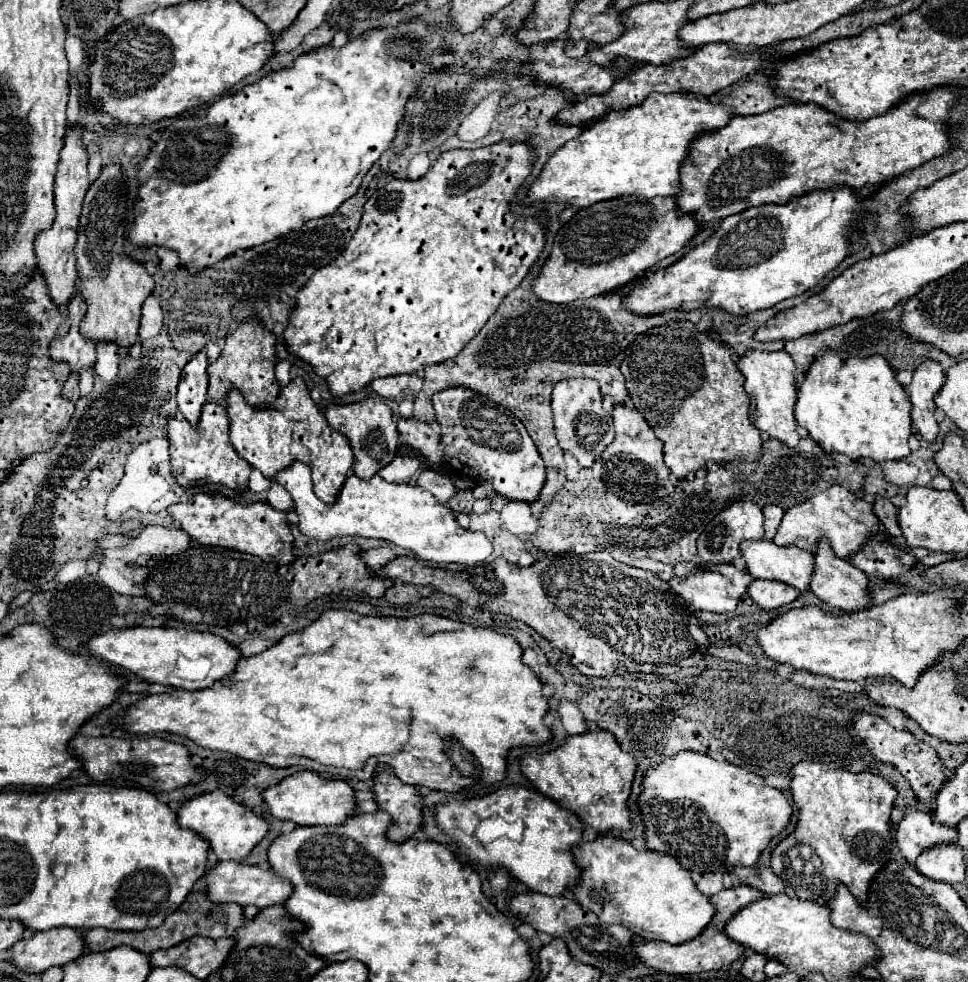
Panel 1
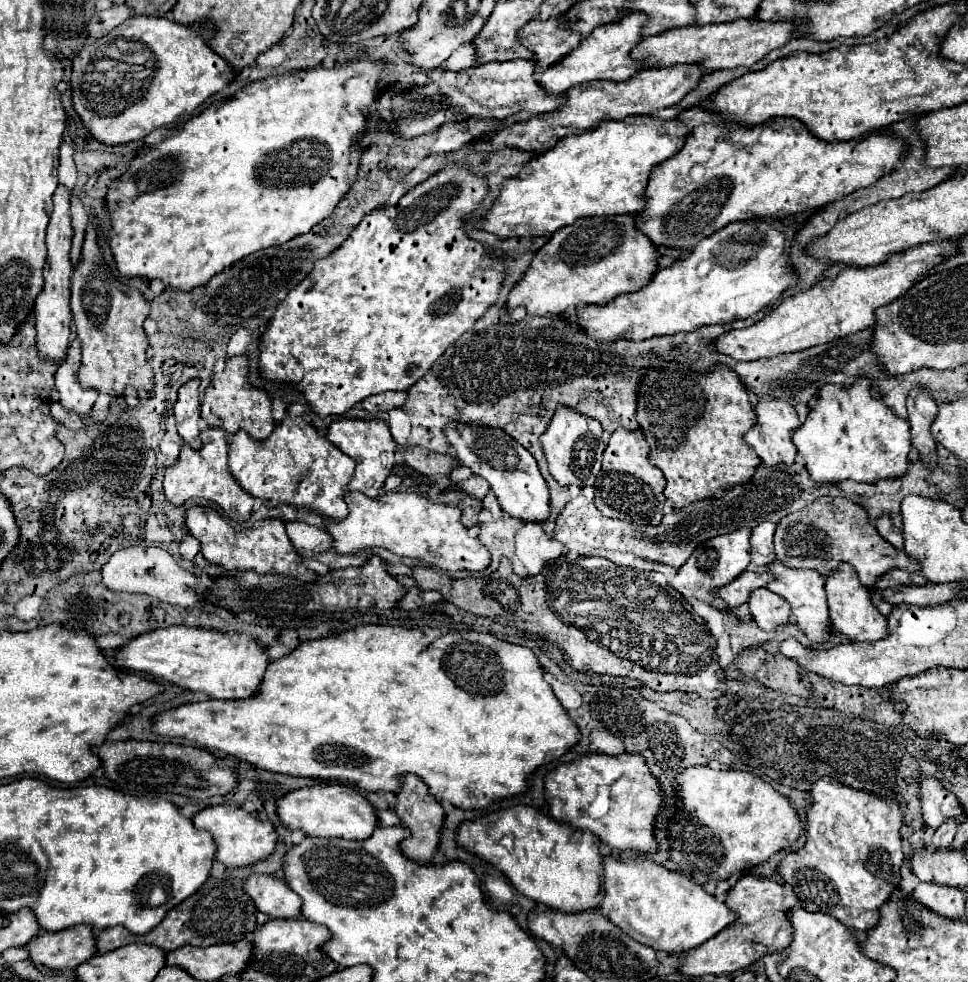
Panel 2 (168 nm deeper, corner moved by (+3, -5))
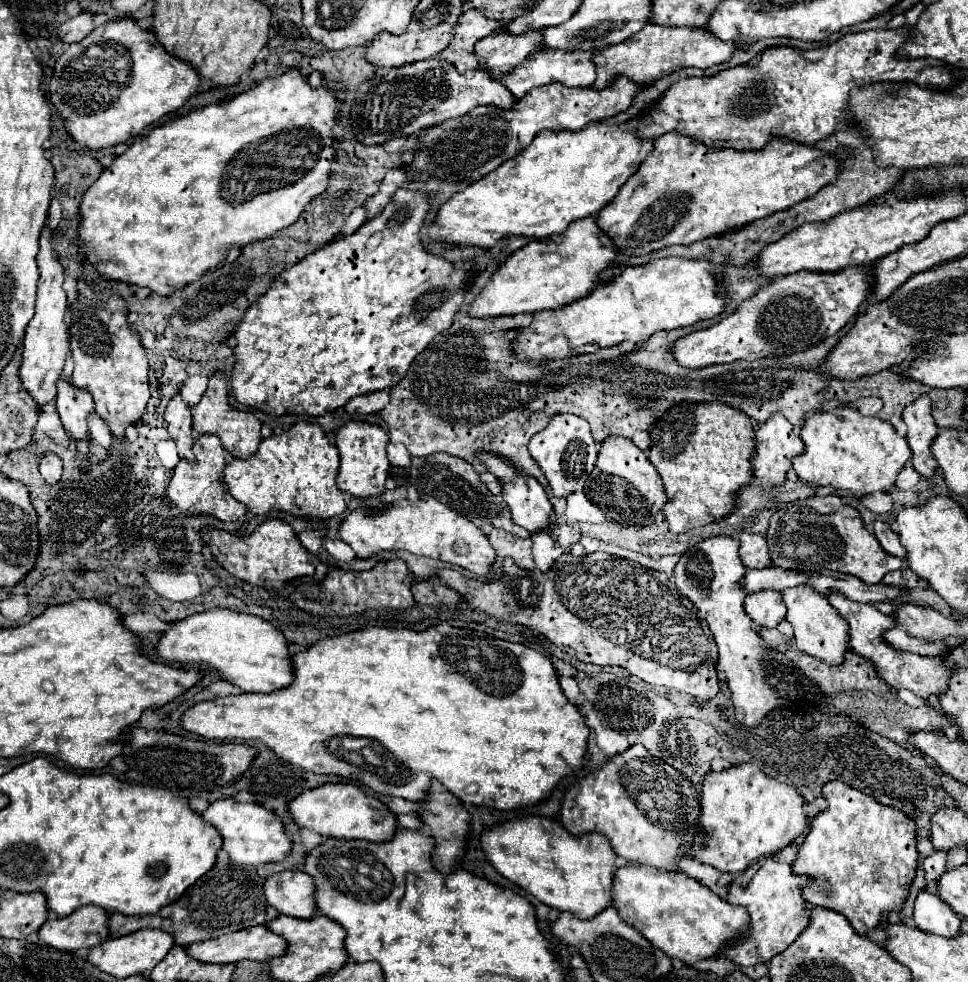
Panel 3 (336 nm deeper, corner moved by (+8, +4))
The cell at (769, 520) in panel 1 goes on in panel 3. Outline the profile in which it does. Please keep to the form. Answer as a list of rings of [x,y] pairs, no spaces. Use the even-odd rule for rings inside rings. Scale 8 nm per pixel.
[[[743,531],[739,535],[739,541],[741,541],[739,555],[741,555],[745,567],[761,569],[761,567],[769,567],[771,565],[767,543],[765,543],[765,535]]]

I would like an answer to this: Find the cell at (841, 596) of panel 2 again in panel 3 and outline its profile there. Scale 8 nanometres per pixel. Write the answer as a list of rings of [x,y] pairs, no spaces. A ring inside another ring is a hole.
[[[829,591],[827,601],[849,623],[849,647],[855,649],[855,653],[859,653],[865,659],[869,659],[877,667],[879,675],[891,687],[909,689],[909,691],[913,691],[915,695],[919,695],[923,699],[933,699],[933,697],[937,697],[939,693],[943,693],[947,689],[947,681],[951,677],[951,669],[947,669],[943,665],[945,655],[941,655],[941,657],[921,657],[921,655],[915,655],[915,653],[889,649],[889,645],[885,645],[885,641],[881,641],[881,635],[895,625],[893,617],[887,617],[885,613],[881,613],[873,605],[863,605],[863,603],[851,601],[849,597],[845,597],[845,595],[837,593],[837,591]]]

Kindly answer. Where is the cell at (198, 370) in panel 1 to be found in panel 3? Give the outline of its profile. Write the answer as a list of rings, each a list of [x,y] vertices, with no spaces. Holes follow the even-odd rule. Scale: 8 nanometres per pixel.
[[[175,395],[167,409],[165,409],[165,421],[171,439],[175,439],[179,457],[185,457],[193,461],[193,427],[191,427],[191,407],[181,399],[181,395]]]

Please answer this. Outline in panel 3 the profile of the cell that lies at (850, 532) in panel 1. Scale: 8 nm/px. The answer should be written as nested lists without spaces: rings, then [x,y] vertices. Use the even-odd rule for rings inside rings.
[[[837,495],[797,499],[775,511],[767,529],[767,545],[771,561],[783,569],[839,571],[855,575],[865,583],[879,583],[885,573],[903,567],[903,559],[883,553],[875,535],[865,529],[859,511],[843,505]]]

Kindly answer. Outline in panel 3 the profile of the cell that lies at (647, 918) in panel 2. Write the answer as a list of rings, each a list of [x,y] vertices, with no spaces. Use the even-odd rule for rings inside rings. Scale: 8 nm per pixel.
[[[625,865],[615,871],[613,907],[627,925],[637,929],[657,949],[687,965],[713,957],[719,947],[739,937],[749,921],[743,907],[727,903],[685,873],[649,865]]]

